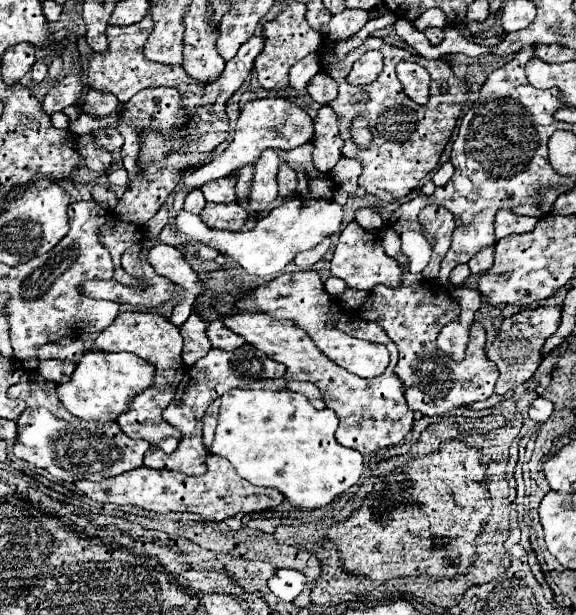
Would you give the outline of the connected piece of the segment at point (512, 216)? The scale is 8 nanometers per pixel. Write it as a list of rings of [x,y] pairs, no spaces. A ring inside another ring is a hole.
[[[503,208],[501,212],[497,212],[495,216],[495,238],[501,240],[507,234],[521,234],[521,232],[531,232],[537,224],[535,218],[529,216],[519,216],[515,212],[509,212],[507,208]]]

